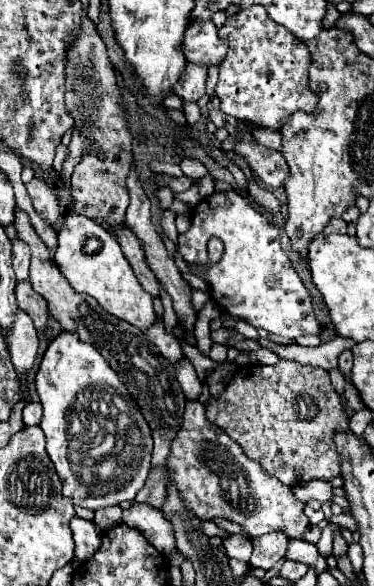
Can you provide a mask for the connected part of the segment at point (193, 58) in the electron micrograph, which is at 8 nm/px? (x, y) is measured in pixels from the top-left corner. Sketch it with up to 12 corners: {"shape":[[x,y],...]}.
{"shape":[[193,22],[181,52],[187,62],[219,64],[227,46],[215,24]]}

